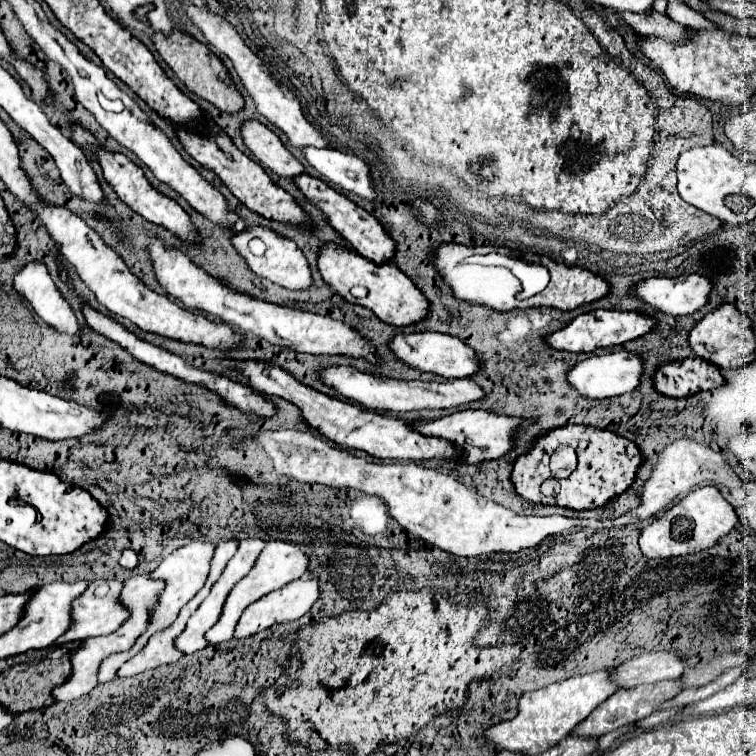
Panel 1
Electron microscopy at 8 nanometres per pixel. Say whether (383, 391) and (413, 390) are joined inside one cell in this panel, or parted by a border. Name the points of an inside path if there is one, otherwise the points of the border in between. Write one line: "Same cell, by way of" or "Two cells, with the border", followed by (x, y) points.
Same cell, by way of (398, 391)

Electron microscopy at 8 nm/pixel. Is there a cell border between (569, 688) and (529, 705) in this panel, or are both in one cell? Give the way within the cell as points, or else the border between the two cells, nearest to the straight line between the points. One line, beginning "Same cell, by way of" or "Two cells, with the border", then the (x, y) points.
Same cell, by way of (549, 698)

